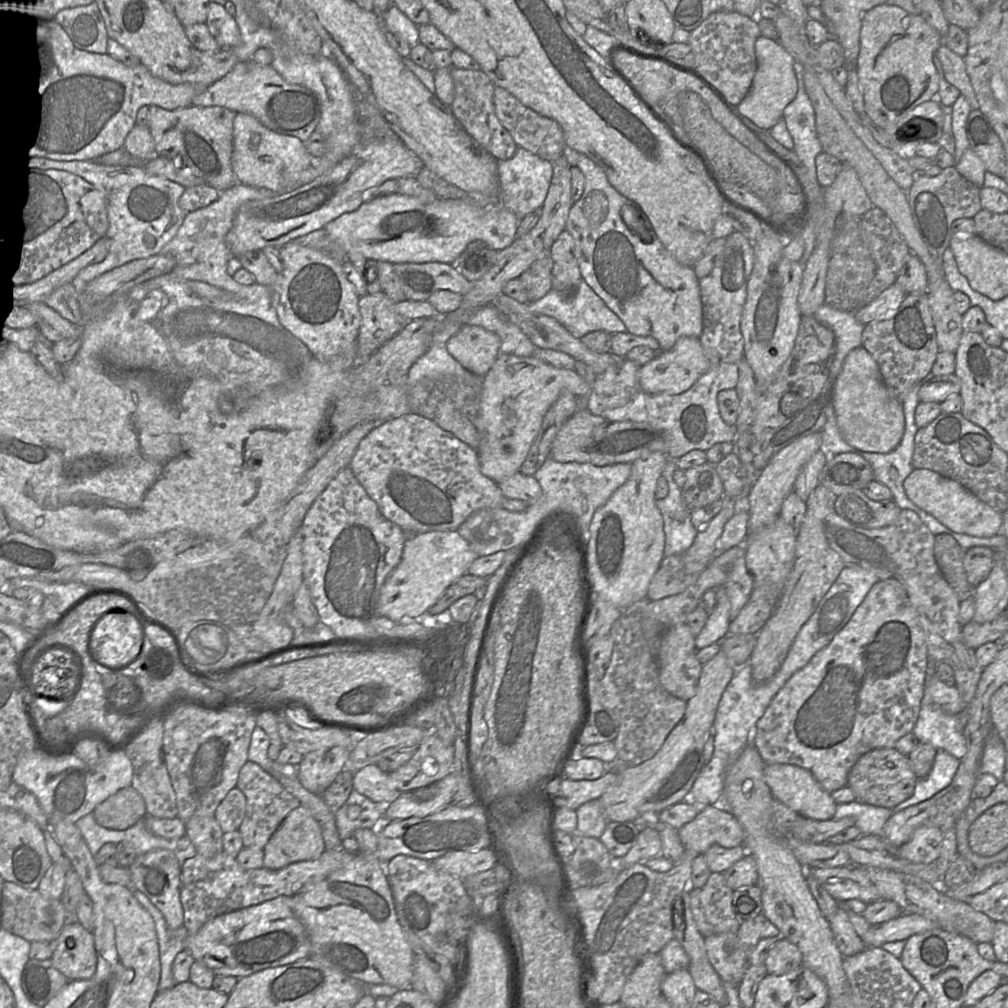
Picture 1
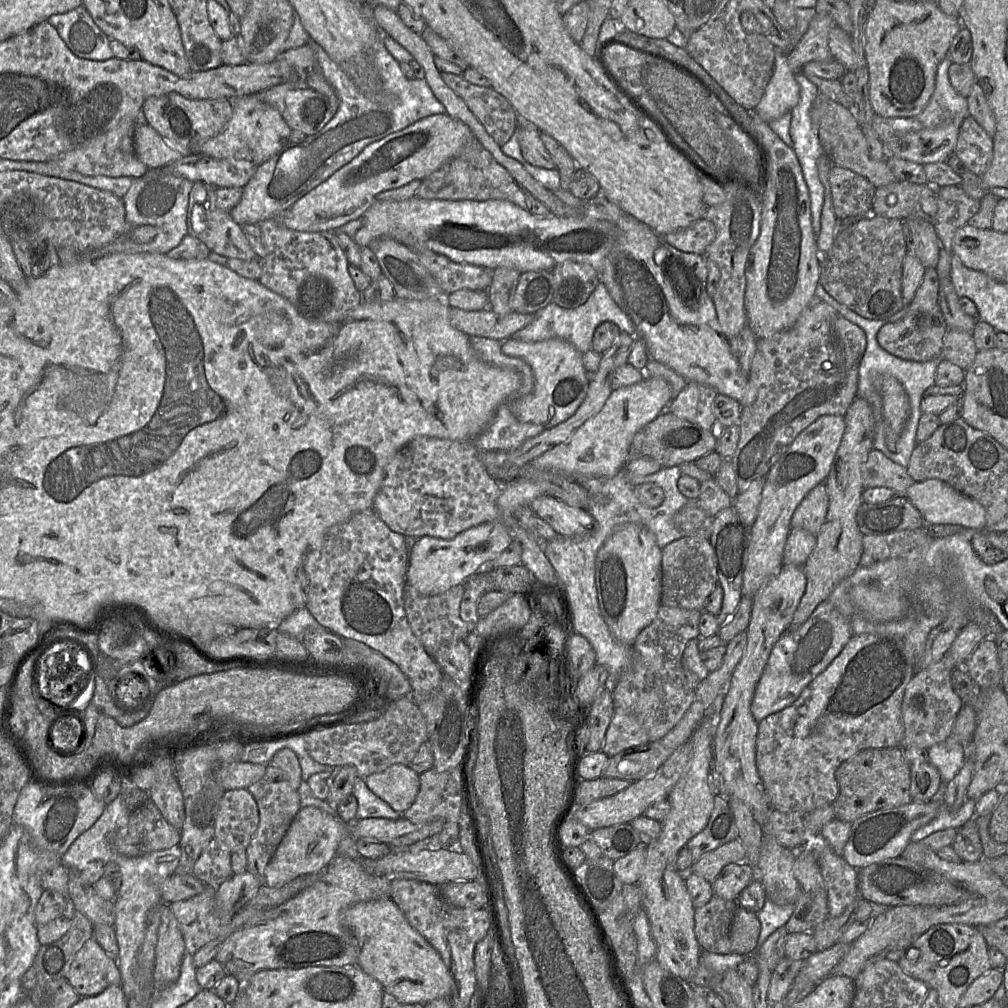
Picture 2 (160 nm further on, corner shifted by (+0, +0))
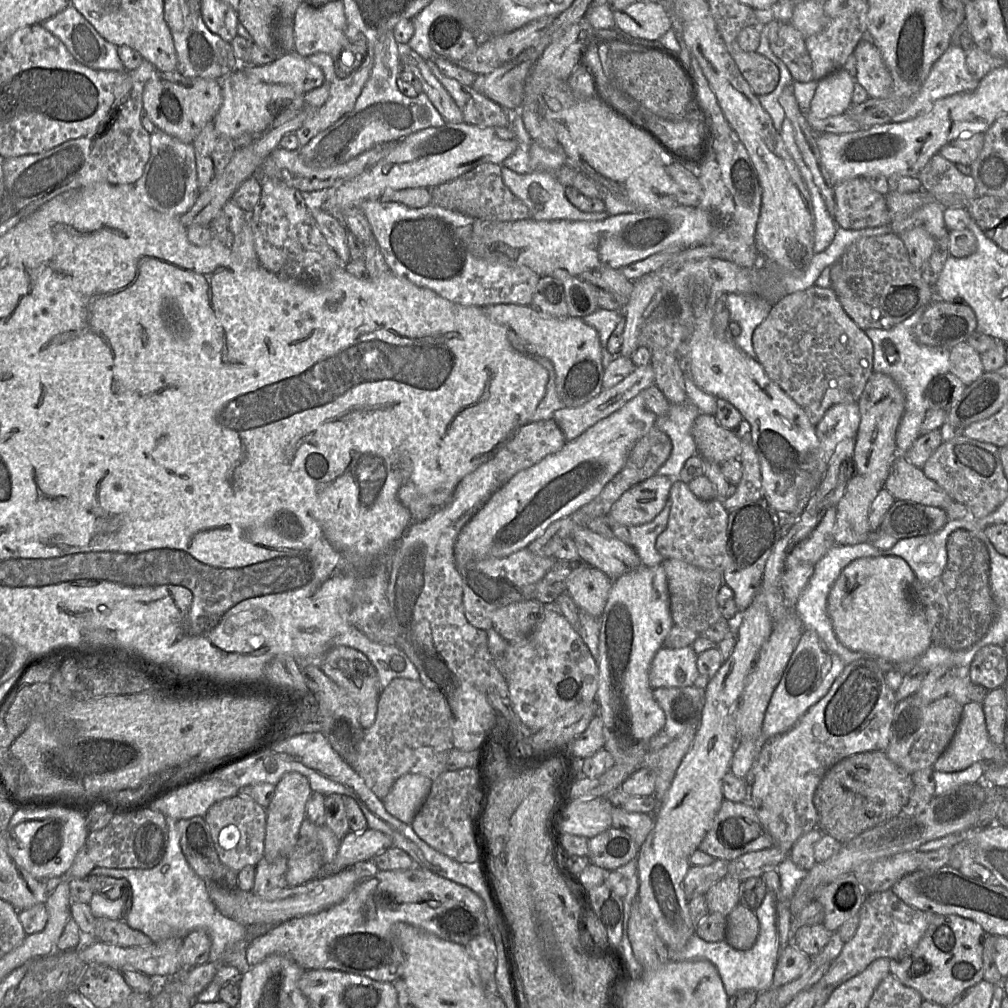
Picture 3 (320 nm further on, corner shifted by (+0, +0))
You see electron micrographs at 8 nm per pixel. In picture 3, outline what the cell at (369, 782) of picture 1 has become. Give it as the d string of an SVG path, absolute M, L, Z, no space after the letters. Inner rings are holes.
M404 774L383 799L387 811L402 822L412 824L427 796L433 780L423 774Z

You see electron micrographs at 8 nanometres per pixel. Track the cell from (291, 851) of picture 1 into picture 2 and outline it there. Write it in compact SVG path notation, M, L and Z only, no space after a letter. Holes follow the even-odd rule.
M314 806L301 808L266 866L264 883L269 887L281 887L299 876L320 874L336 855L341 839L347 835L350 835L349 824L339 815L334 817Z

